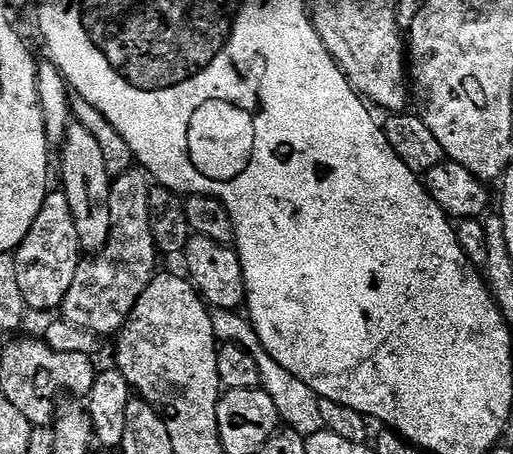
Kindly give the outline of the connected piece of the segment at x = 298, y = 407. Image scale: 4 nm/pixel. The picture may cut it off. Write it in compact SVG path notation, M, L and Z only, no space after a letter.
M212 309L211 314L217 342L241 345L252 356L254 363L258 363L260 388L266 391L266 395L270 395L270 399L274 399L274 407L278 407L281 422L305 438L323 429L322 407L320 406L322 399L314 390L306 387L306 383L302 383L302 379L298 379L298 375L290 375L290 371L286 371L286 367L282 367L282 363L278 363L264 350L252 322L248 320L247 316L231 309Z

